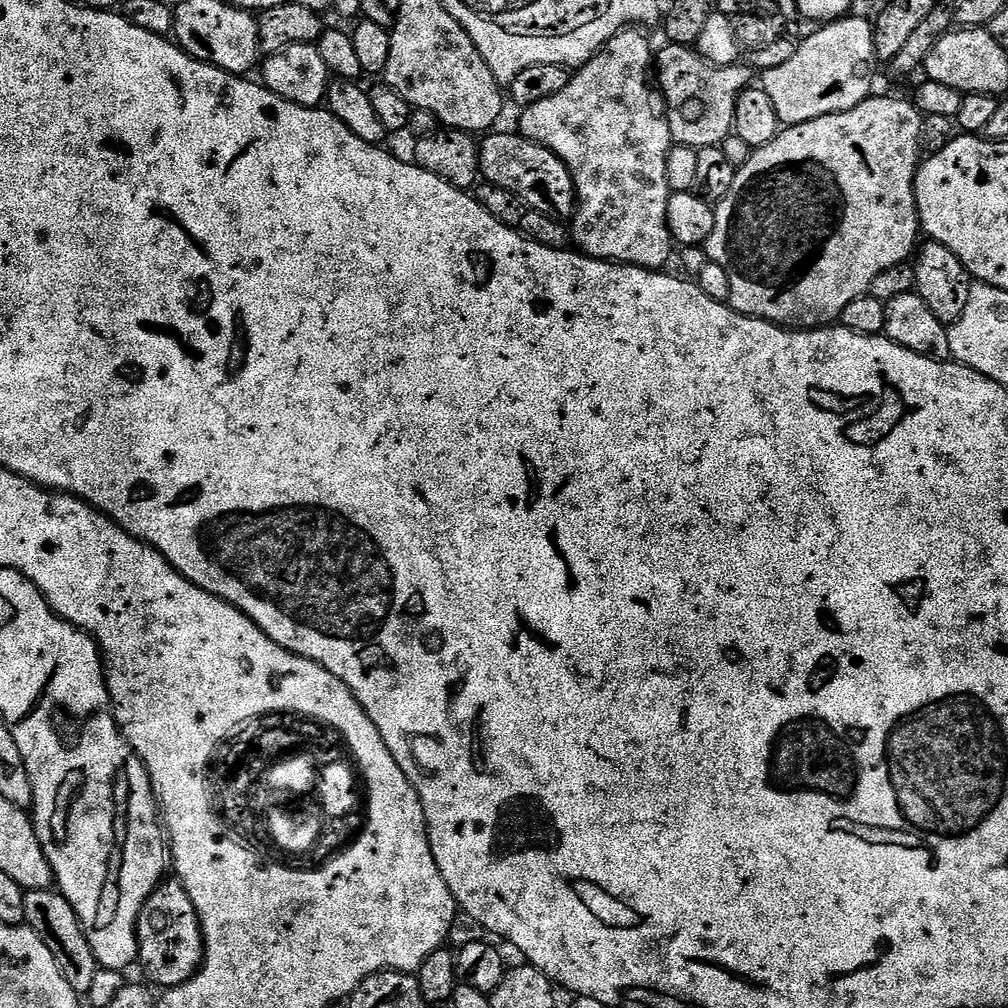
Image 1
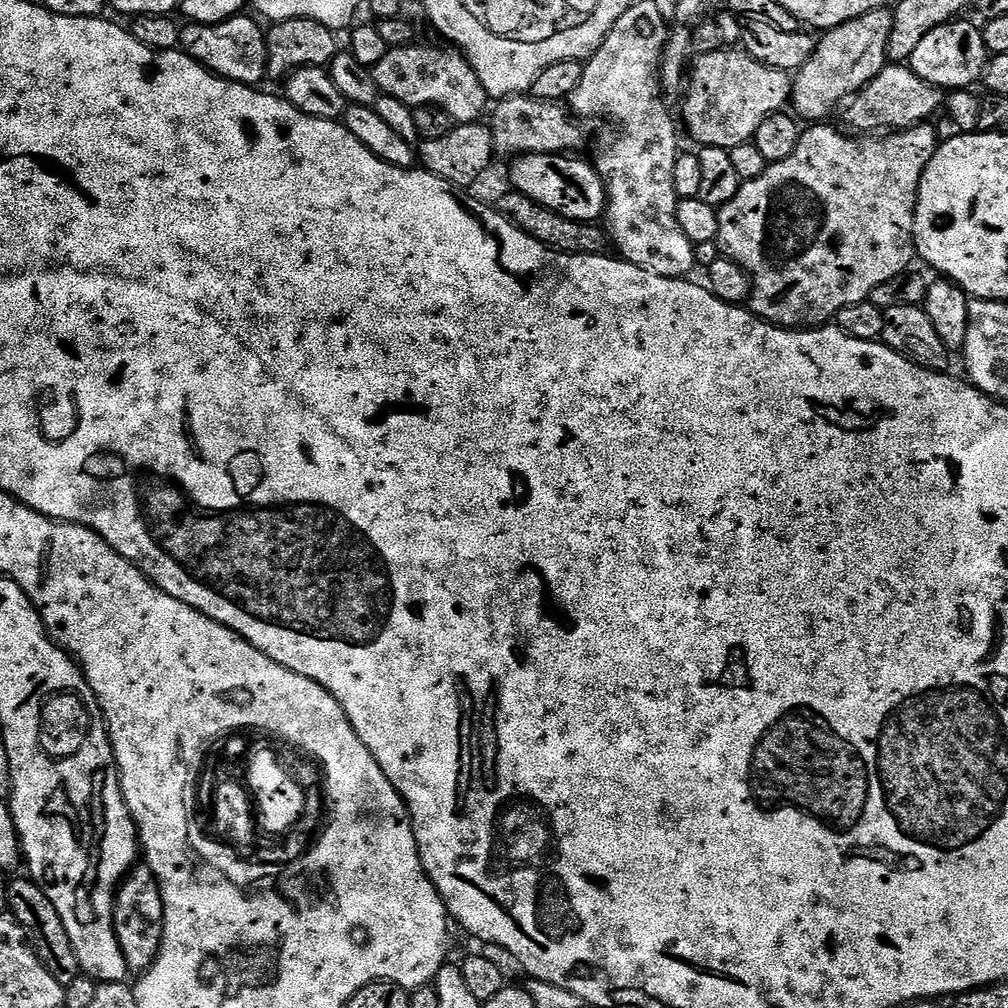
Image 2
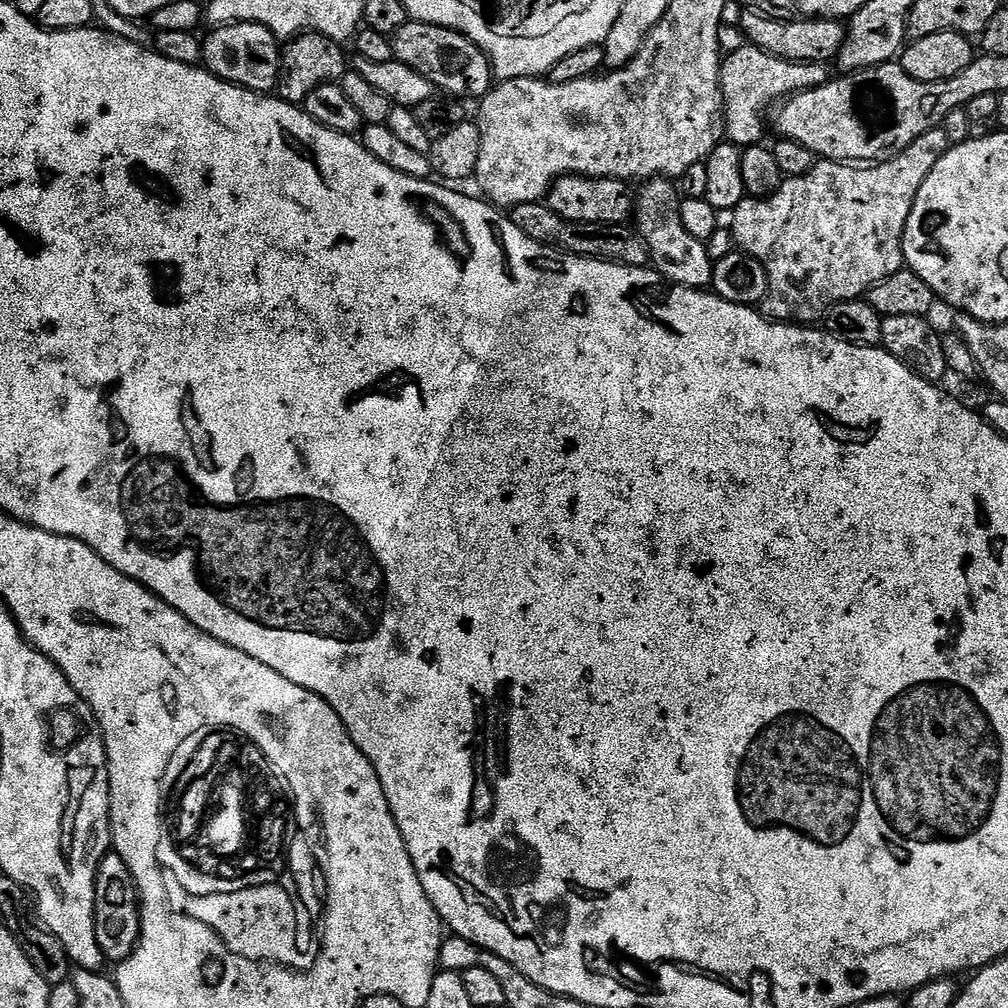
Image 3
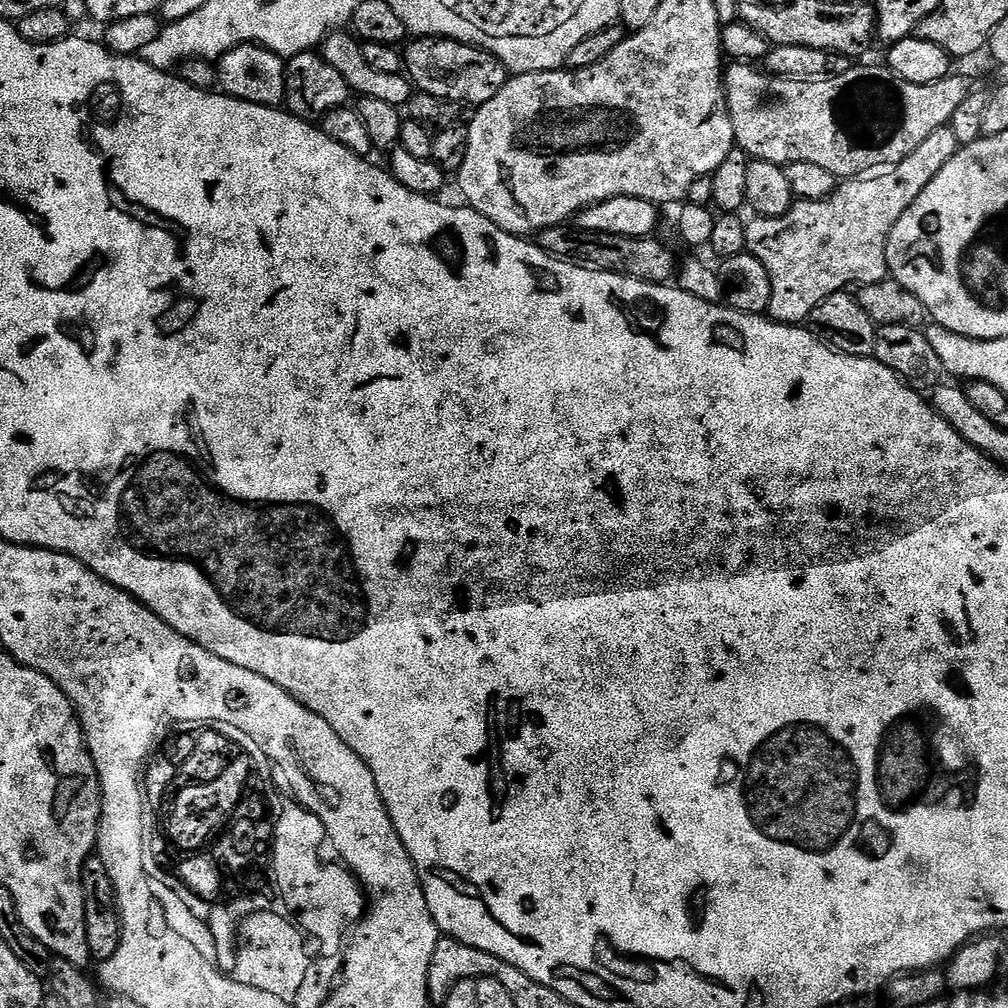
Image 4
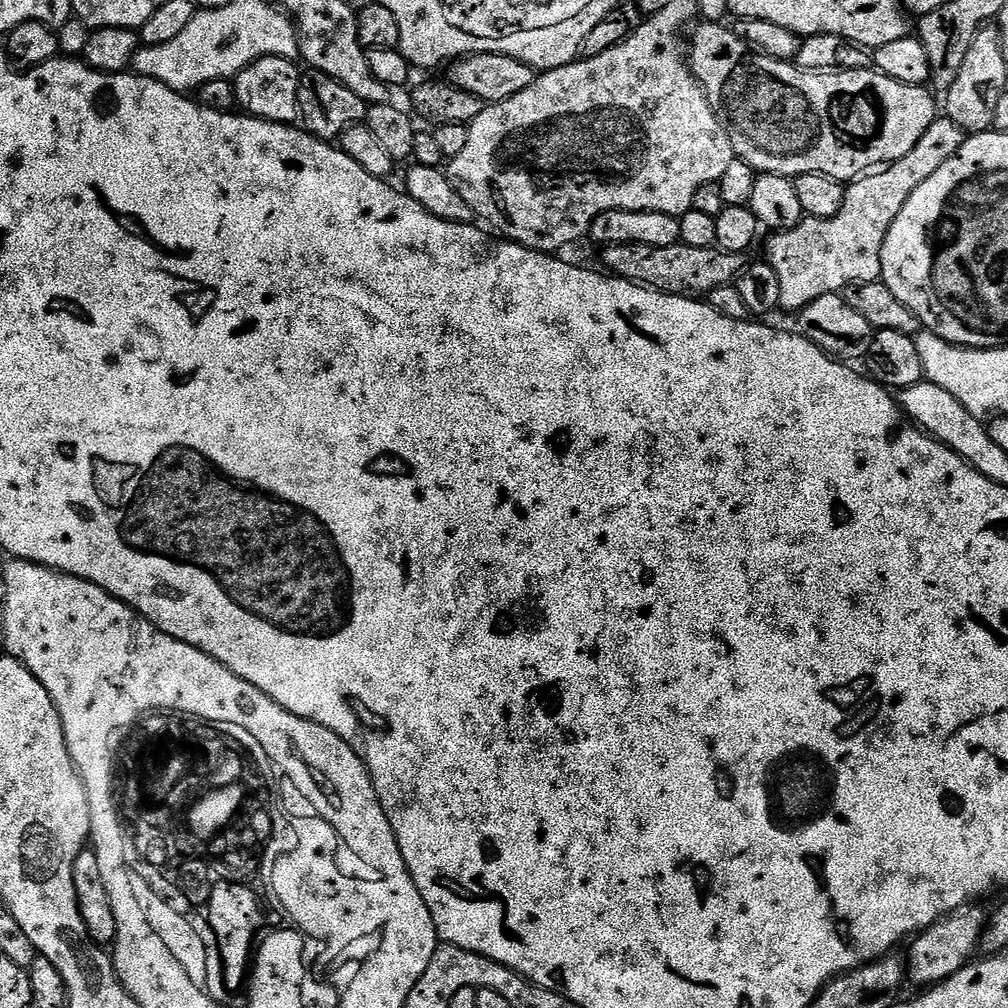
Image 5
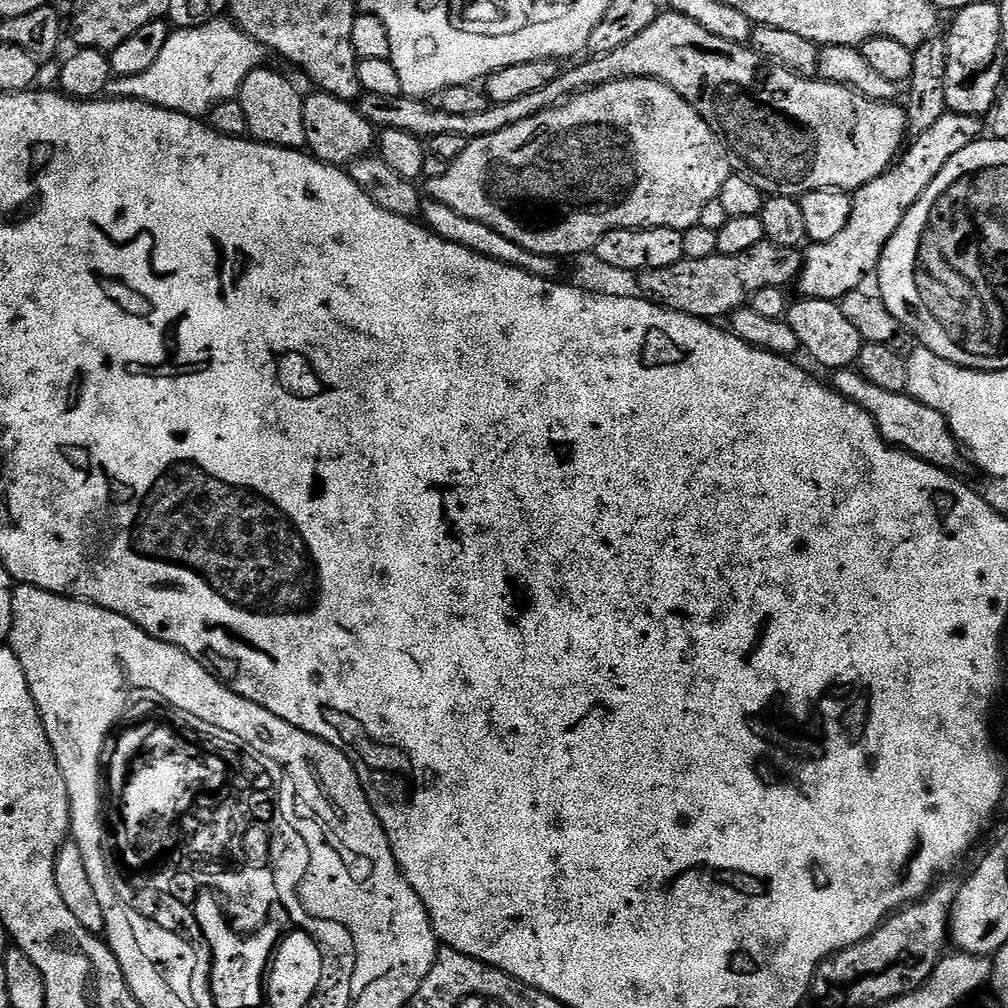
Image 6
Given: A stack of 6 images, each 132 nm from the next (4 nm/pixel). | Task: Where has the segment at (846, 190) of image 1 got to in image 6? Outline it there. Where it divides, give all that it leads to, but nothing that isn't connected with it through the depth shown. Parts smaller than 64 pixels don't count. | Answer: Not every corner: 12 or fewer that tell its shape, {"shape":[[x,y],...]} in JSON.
{"shape":[[947,111],[807,245],[799,295],[839,302],[879,269],[910,206],[981,117]]}

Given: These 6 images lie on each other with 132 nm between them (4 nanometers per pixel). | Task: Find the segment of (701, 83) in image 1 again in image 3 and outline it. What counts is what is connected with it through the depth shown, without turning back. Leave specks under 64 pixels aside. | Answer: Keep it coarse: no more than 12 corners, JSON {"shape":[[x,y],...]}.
{"shape":[[746,46],[723,57],[724,131],[761,143],[768,107],[827,84],[829,65]]}

